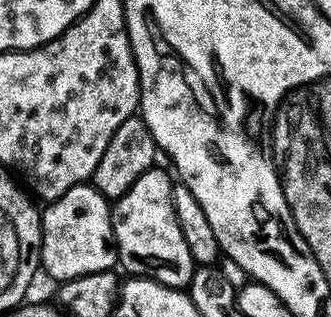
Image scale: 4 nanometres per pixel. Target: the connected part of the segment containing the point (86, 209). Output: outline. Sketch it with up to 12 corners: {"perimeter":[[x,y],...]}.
{"perimeter":[[93,185],[42,216],[57,281],[115,266],[112,207]]}

